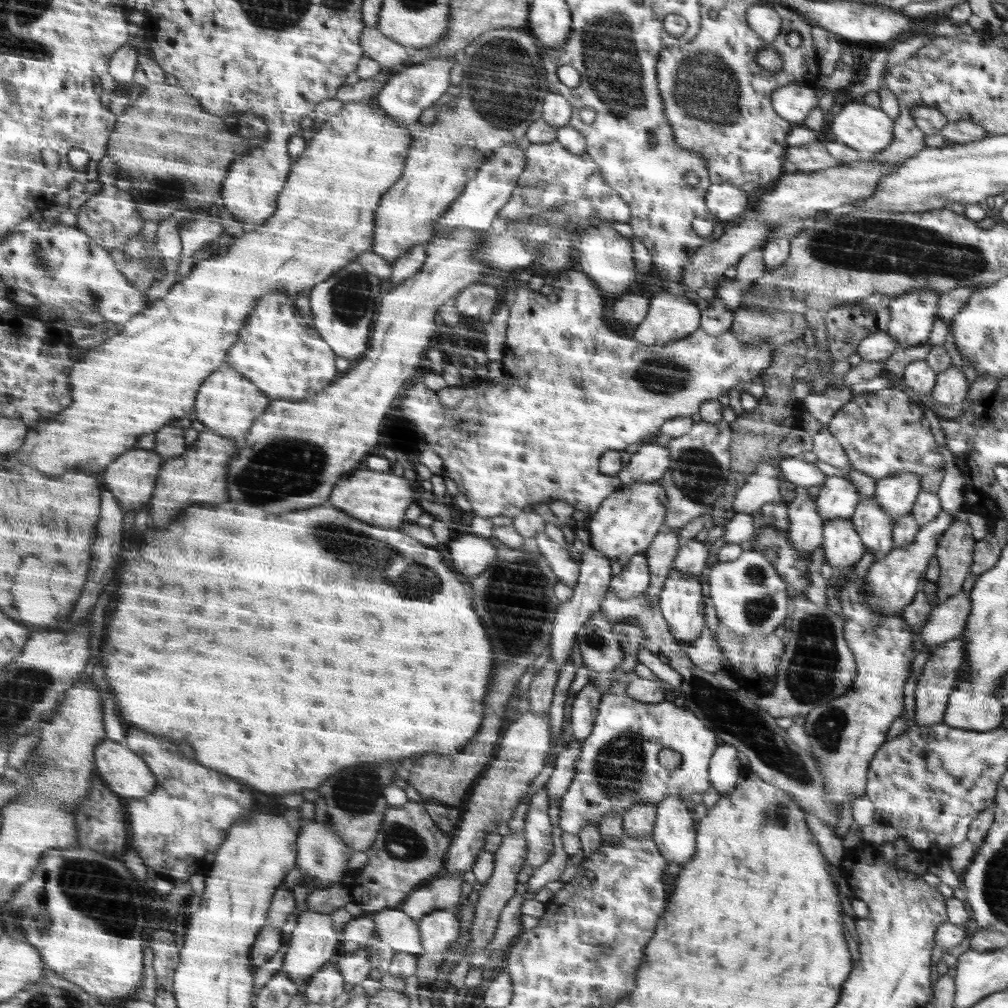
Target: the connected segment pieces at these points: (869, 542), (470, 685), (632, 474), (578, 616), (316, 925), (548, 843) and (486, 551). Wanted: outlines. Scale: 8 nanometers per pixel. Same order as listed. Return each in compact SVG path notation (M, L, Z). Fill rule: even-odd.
M875 496L865 498L857 504L855 514L851 518L858 536L865 543L865 550L870 550L878 558L884 557L893 550L893 524Z
M238 502L212 506L192 505L186 507L181 512L181 518L173 520L168 528L148 528L143 534L142 544L132 542L130 550L122 554L122 566L117 567L120 568L120 586L114 600L118 608L108 622L108 636L101 652L103 670L109 678L113 694L117 696L120 715L128 728L140 727L152 734L162 734L166 738L172 738L176 744L190 742L196 750L196 758L200 764L234 776L236 780L244 780L258 790L276 790L274 794L290 794L292 790L300 792L318 788L328 776L336 774L338 770L364 762L390 764L404 758L418 758L424 752L456 754L481 730L478 726L484 714L482 698L486 696L490 684L492 650L486 630L478 614L472 610L470 592L466 594L464 582L458 580L458 576L446 564L444 556L438 550L420 544L418 540L402 534L396 528L390 530L370 526L366 522L362 524L360 520L346 516L342 509L338 510L330 504L280 516ZM378 542L392 546L396 554L412 554L418 564L426 566L428 576L436 578L436 582L432 584L436 586L436 592L432 590L432 600L430 594L426 598L410 598L402 592L396 592L392 586L378 586L376 572L364 572L362 568L354 568L350 562L344 560L344 556L354 552L372 554L372 550L378 548Z
M656 441L642 444L640 449L631 456L629 465L622 467L616 474L621 486L634 483L646 484L654 482L667 471L670 457L667 447L660 446Z
M588 547L581 555L582 560L579 565L579 577L576 586L573 588L573 597L567 602L558 604L557 620L554 621L554 644L551 645L550 652L552 663L556 665L559 674L562 671L562 665L570 657L577 632L596 613L602 613L600 605L604 601L604 595L606 595L611 578L613 577L610 559L606 558L603 552L598 552Z
M317 912L300 914L297 918L296 928L292 931L290 944L287 945L289 949L281 971L285 972L298 988L303 988L306 980L337 956L340 941L340 934L334 929L329 914Z
M545 788L532 795L526 815L524 834L527 844L525 863L518 870L517 882L520 890L527 888L528 880L542 864L552 856L552 826L548 820L549 793Z
M466 534L450 544L451 563L462 572L460 578L476 578L492 562L495 546L488 542L486 538Z

